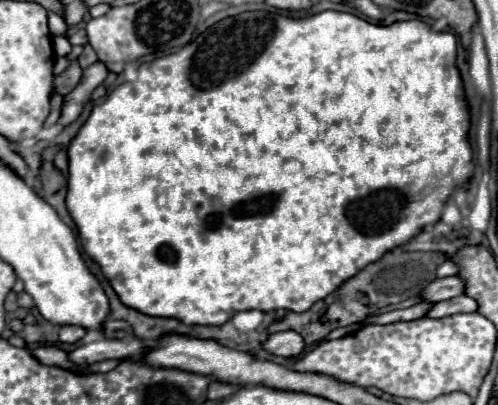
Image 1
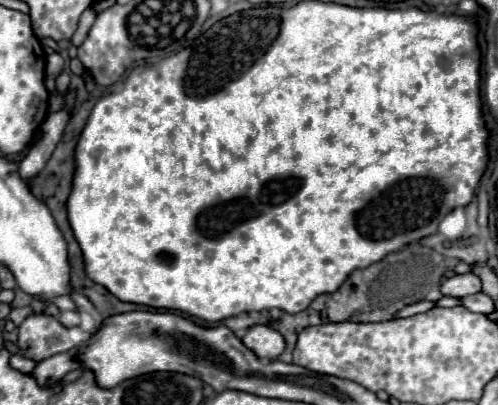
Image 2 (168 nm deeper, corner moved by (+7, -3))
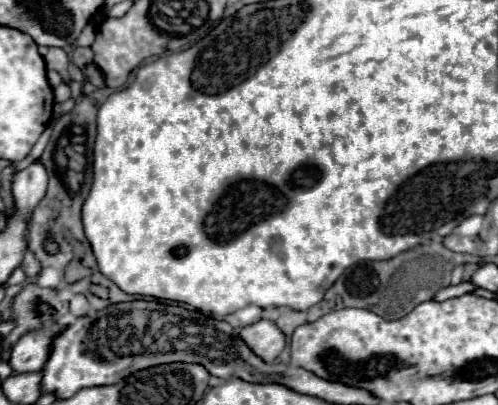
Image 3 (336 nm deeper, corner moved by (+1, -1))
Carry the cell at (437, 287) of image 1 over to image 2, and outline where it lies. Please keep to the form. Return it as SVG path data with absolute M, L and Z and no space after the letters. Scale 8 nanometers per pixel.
M461 274L461 276L451 276L441 284L443 296L451 298L463 298L469 294L481 292L481 280L475 274Z

